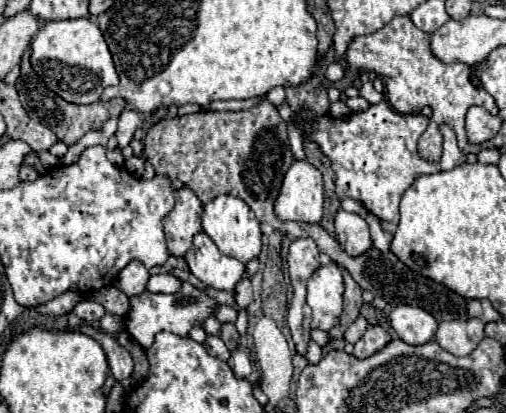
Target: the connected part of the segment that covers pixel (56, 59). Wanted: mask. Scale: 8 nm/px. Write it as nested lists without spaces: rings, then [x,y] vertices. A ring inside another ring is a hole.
[[[91,18],[47,22],[31,42],[31,66],[37,76],[63,100],[73,104],[93,104],[107,86],[119,82],[109,46]]]

